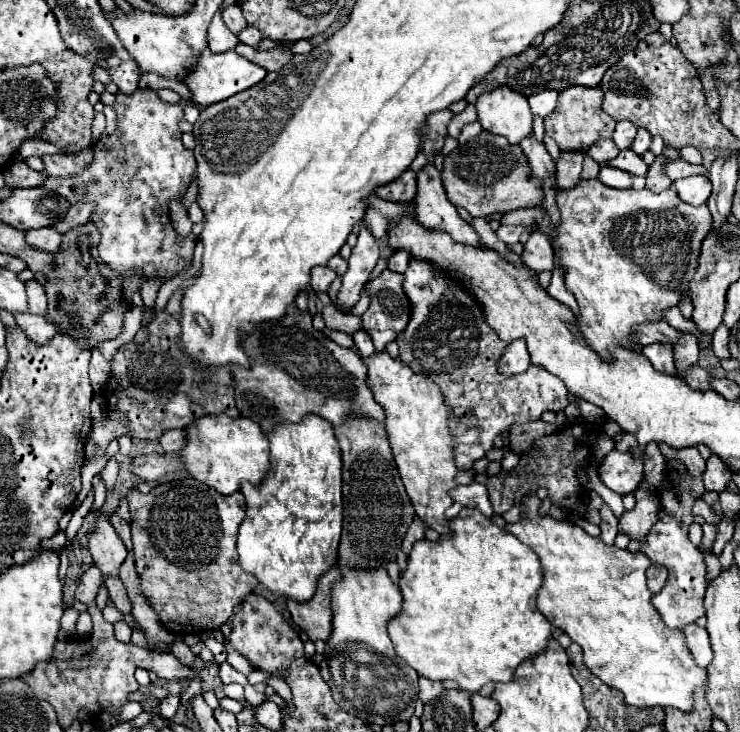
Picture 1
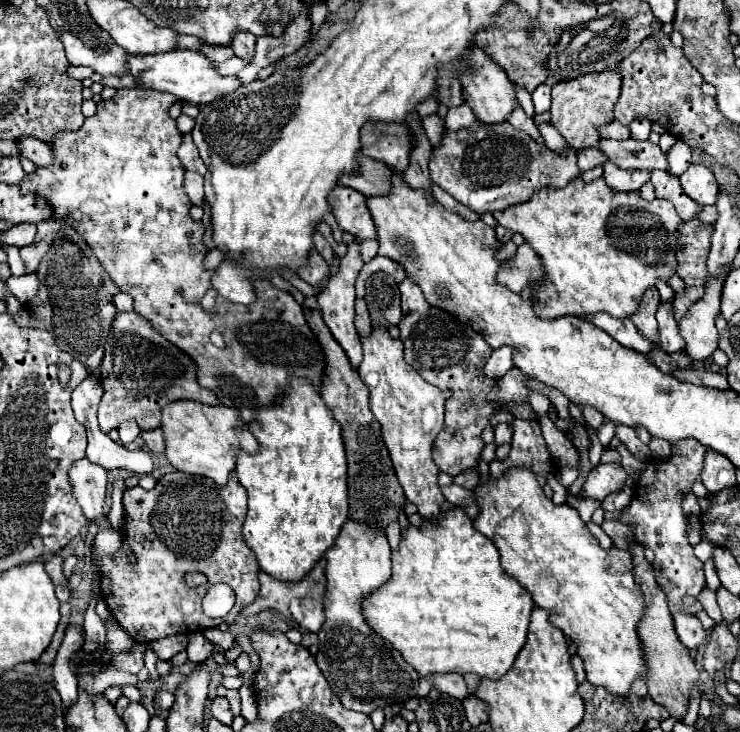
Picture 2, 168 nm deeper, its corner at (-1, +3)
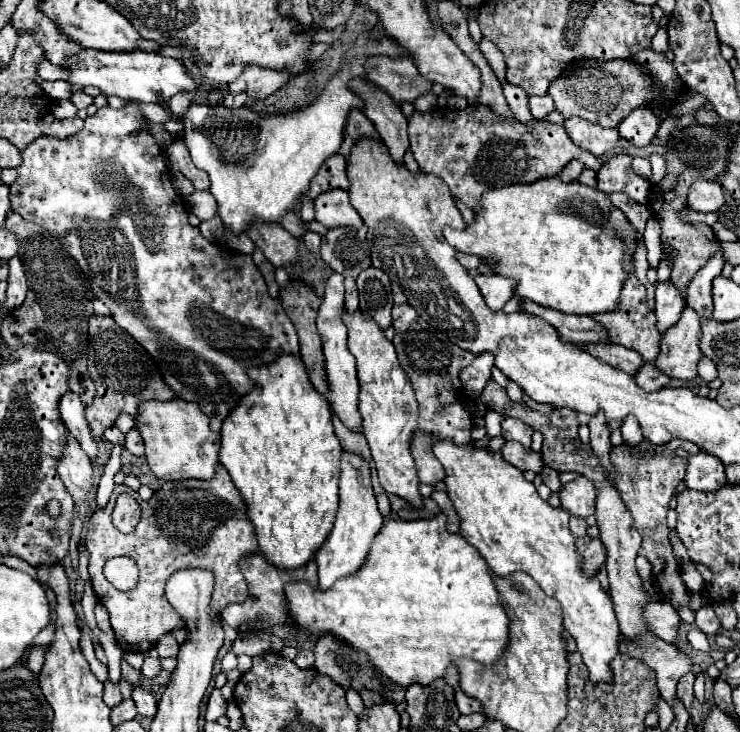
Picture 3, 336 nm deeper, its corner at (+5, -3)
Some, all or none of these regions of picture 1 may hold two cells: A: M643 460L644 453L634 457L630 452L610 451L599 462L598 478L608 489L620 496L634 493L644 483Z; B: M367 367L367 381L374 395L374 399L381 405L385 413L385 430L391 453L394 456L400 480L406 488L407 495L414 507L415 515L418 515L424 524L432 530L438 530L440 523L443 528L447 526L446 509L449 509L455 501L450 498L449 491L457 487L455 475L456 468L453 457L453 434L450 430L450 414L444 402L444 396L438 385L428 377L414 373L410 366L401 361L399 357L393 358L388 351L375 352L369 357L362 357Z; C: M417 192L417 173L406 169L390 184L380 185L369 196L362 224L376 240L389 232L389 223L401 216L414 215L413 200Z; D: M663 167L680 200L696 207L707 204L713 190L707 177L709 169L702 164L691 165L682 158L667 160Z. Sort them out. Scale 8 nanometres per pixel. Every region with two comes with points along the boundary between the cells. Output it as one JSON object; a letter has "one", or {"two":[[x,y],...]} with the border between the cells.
{"A":"one","B":"one","C":{"two":[[373,194],[398,203],[412,202]]},"D":{"two":[[706,176],[694,174],[679,178],[673,182]]}}

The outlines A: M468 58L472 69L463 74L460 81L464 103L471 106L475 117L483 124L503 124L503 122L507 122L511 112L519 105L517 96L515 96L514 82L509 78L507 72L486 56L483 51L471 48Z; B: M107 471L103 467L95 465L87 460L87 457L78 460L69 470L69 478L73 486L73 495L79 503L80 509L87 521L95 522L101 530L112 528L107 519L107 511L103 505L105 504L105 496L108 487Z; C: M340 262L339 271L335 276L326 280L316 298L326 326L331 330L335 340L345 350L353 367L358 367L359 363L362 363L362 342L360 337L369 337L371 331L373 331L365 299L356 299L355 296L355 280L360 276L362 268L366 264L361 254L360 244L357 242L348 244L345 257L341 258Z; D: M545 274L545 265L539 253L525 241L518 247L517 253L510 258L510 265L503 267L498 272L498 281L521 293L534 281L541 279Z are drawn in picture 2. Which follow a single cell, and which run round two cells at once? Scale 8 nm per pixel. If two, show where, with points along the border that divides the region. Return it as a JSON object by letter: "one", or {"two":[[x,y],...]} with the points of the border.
{"A":"one","B":"one","C":{"two":[[356,299],[353,324],[360,336]]},"D":"one"}

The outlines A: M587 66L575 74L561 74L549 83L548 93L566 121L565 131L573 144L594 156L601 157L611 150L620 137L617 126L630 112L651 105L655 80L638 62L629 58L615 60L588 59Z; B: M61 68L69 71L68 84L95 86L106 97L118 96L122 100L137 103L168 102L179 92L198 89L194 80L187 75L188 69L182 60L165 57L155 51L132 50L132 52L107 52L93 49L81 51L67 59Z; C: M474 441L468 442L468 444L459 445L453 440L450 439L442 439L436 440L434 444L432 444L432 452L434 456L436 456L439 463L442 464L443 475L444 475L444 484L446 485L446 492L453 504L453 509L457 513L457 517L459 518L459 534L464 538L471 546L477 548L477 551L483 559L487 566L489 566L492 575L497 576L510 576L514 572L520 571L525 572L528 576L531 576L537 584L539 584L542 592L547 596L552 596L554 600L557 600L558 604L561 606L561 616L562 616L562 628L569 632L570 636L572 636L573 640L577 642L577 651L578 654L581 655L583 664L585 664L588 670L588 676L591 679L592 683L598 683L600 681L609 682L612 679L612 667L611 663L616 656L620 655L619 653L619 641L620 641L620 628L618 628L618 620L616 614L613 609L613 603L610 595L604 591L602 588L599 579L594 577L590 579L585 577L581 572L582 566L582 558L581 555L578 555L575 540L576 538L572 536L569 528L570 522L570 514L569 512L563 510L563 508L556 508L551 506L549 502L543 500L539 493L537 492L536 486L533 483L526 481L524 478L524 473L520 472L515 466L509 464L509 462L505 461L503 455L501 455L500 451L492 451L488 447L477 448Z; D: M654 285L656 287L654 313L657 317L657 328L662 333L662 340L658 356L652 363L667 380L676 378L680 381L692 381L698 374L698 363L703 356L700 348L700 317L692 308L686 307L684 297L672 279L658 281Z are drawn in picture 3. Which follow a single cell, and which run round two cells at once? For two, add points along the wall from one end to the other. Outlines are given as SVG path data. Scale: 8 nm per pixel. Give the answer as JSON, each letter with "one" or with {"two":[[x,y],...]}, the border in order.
{"A":{"two":[[566,119],[572,116],[582,117],[602,127],[613,127],[615,129]]},"B":"one","C":"one","D":{"two":[[686,307],[680,313],[676,322],[662,334]]}}

